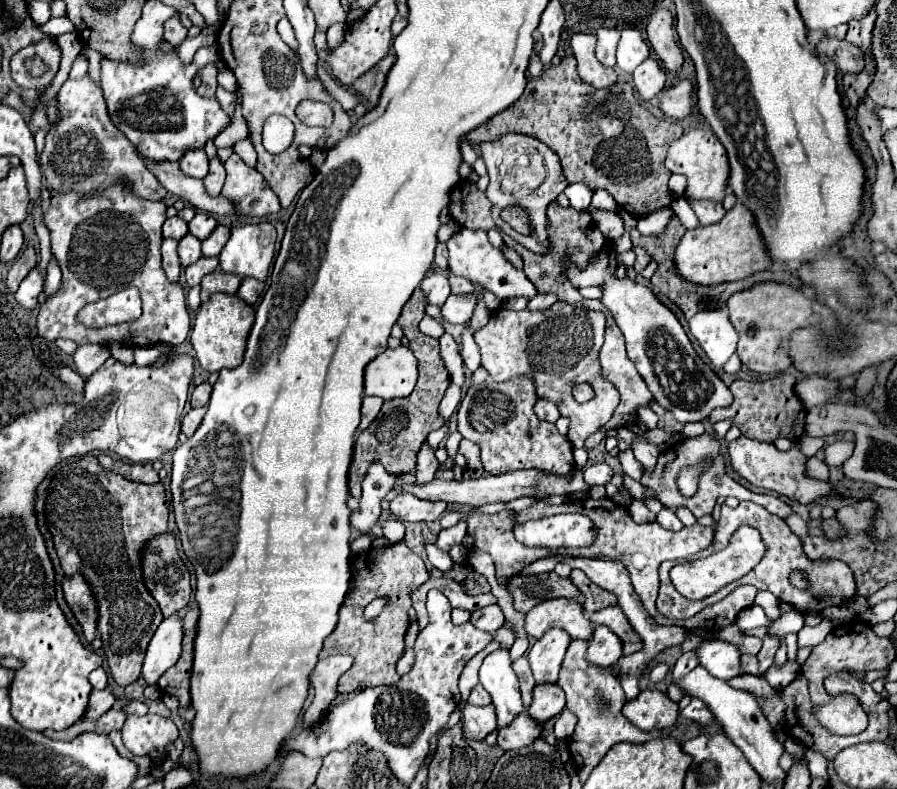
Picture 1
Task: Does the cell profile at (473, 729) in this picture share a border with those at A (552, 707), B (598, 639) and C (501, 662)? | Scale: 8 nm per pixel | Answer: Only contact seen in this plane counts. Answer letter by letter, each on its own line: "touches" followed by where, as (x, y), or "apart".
A: apart
B: apart
C: touches (495, 715)

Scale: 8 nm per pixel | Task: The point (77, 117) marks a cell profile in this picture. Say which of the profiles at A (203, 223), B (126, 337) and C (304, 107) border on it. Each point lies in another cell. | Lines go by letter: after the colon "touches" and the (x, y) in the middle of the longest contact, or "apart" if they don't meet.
A: apart
B: touches (109, 186)
C: apart

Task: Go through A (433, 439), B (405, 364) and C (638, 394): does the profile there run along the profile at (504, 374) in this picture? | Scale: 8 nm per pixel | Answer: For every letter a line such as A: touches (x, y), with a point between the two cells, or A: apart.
A: apart
B: apart
C: touches (604, 375)

